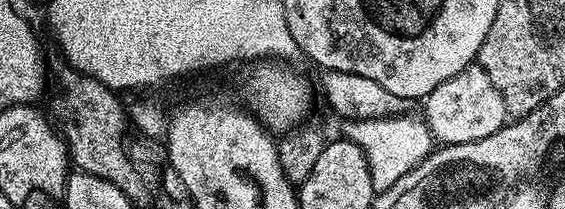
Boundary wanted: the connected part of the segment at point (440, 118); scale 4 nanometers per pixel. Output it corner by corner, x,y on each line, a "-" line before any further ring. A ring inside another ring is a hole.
479,65
462,69
462,73
438,85
438,89
434,89
423,100
422,107
425,109
423,116
433,136
439,142
441,139
440,143
444,145
491,140
505,130
510,119
502,93

